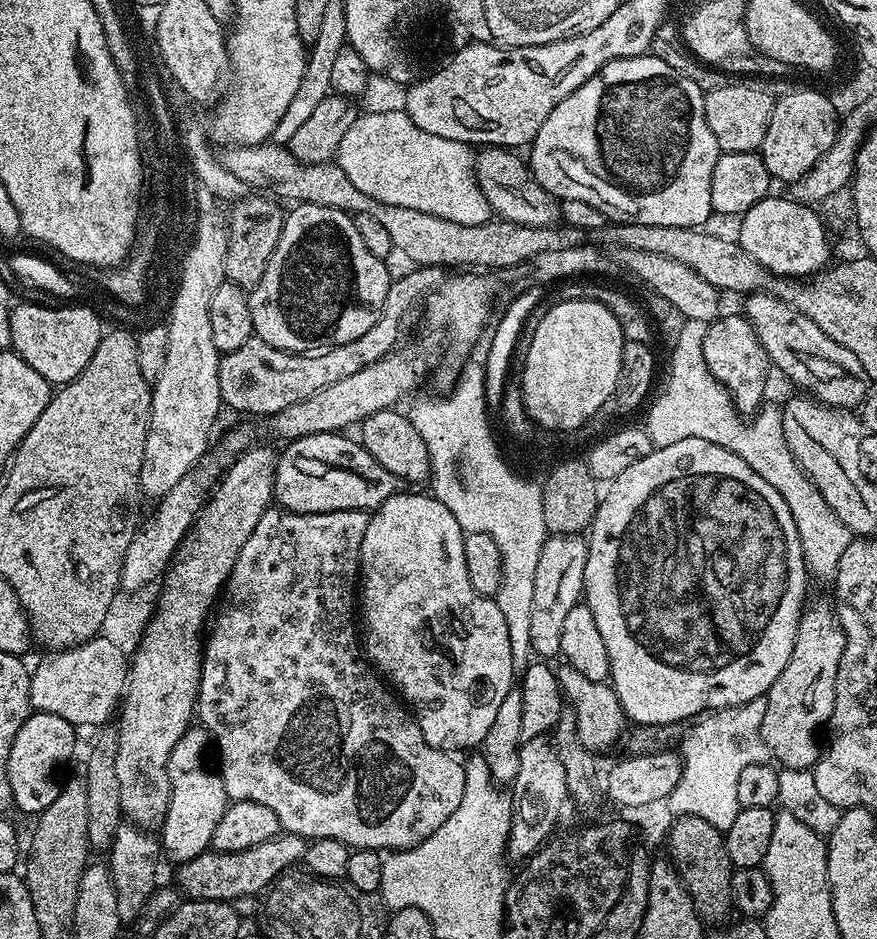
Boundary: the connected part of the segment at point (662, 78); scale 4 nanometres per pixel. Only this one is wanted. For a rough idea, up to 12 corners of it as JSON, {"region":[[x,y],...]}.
{"region":[[612,60],[542,122],[532,176],[613,224],[700,228],[704,94]]}

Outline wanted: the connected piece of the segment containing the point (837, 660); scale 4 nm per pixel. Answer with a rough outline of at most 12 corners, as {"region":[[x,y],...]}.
{"region":[[833,601],[800,613],[764,696],[781,769],[812,770],[832,718],[844,631]]}

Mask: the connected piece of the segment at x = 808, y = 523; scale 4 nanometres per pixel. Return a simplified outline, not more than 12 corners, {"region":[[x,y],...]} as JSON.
{"region":[[685,320],[646,408],[658,448],[702,438],[782,494],[809,577],[835,581],[854,533],[797,464],[781,409],[745,419]]}

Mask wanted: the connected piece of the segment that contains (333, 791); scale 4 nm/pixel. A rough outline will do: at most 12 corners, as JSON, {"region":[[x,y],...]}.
{"region":[[268,509],[203,645],[229,801],[397,850],[462,801],[362,655],[367,511]]}

